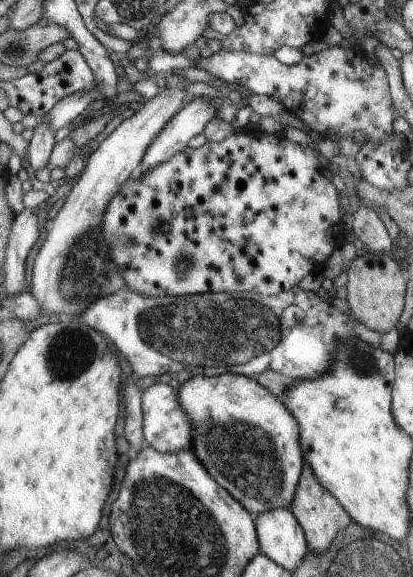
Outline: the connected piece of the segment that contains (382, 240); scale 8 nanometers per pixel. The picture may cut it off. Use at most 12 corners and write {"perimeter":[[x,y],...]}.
{"perimeter":[[372,208],[352,213],[352,237],[365,250],[388,253],[387,227]]}

